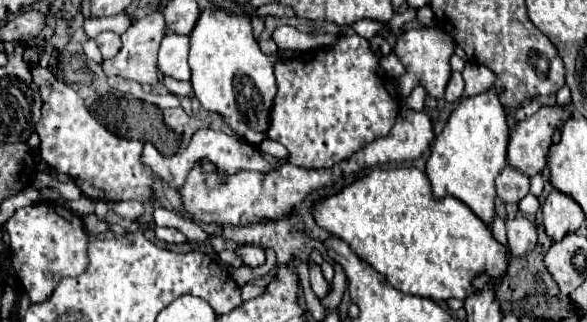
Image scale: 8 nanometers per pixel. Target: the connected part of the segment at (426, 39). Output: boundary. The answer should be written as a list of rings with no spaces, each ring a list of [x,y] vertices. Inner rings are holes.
[[[408,29],[406,33],[402,33],[394,45],[394,55],[404,63],[406,73],[397,79],[397,93],[404,99],[412,92],[416,85],[422,85],[426,89],[426,93],[434,99],[442,99],[444,97],[444,89],[446,83],[450,79],[450,55],[454,53],[454,39],[442,31],[442,29]]]

